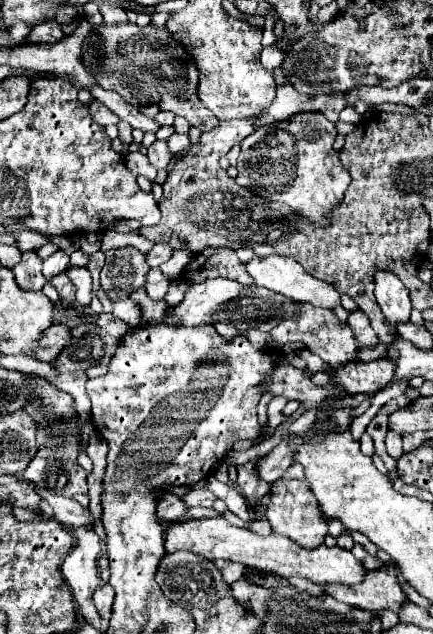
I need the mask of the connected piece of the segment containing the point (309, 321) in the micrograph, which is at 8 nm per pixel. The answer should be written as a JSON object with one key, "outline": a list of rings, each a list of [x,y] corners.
{"outline":[[[296,303],[294,317],[282,317],[280,325],[276,325],[270,331],[270,337],[278,345],[302,341],[312,353],[316,353],[322,361],[326,361],[332,367],[336,367],[340,363],[348,363],[348,361],[356,361],[358,347],[356,347],[356,341],[352,339],[350,327],[346,323],[340,323],[338,317],[334,315],[334,311],[328,311],[328,309],[322,309],[322,307]]]}

